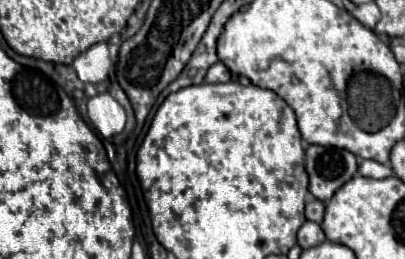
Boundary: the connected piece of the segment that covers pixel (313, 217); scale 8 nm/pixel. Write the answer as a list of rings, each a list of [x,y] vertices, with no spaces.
[[[311,201],[305,205],[305,217],[309,221],[315,221],[315,223],[321,223],[323,221],[323,213],[325,213],[325,205],[321,201]]]

